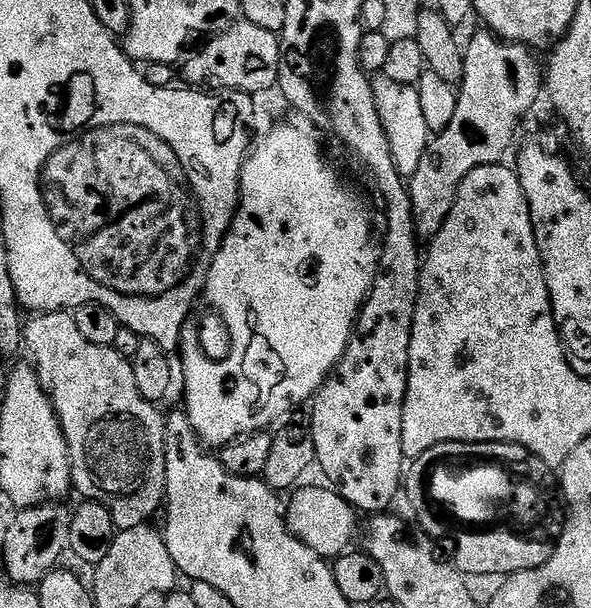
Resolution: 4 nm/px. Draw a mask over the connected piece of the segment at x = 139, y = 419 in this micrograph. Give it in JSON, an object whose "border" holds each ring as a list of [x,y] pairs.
{"border":[[[39,312],[32,318],[35,319],[25,326],[25,350],[35,357],[33,369],[39,381],[49,384],[51,403],[69,448],[72,487],[80,490],[84,499],[103,505],[119,530],[150,523],[158,510],[160,513],[167,492],[167,427],[164,415],[159,415],[160,407],[145,401],[138,392],[132,363],[119,356],[113,346],[89,344],[89,340],[77,332],[77,324],[70,313]]]}

